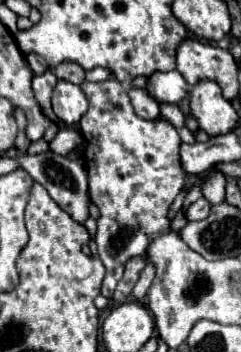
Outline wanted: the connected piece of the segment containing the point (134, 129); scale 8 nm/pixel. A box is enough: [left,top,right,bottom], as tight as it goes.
[80,78,184,298]

